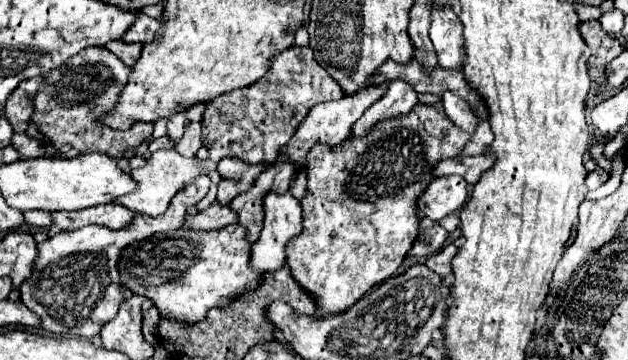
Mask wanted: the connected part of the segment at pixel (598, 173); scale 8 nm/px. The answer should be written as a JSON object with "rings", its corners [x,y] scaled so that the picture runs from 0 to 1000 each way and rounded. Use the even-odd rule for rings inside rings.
{"rings":[[[951,464],[947,475],[941,475],[941,481],[935,486],[932,514],[935,514],[935,525],[938,525],[938,531],[947,531],[947,525],[954,525],[967,497],[970,497],[970,481],[967,481],[967,475],[960,475],[957,464]]]}

